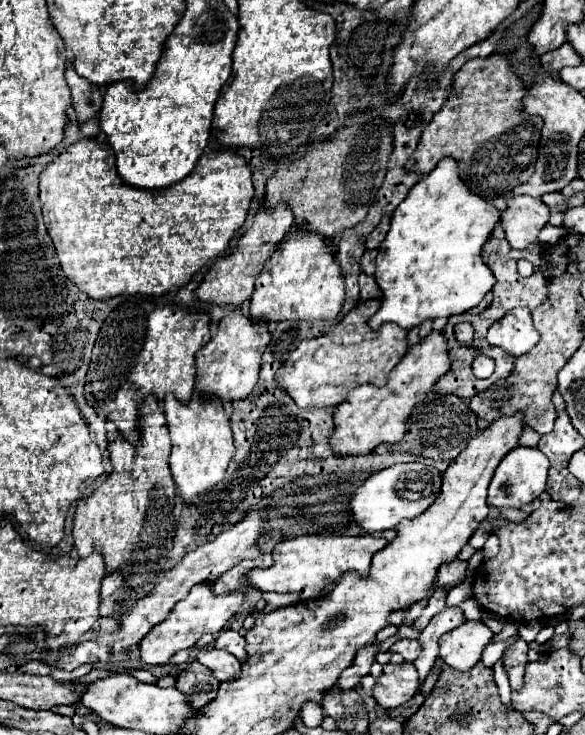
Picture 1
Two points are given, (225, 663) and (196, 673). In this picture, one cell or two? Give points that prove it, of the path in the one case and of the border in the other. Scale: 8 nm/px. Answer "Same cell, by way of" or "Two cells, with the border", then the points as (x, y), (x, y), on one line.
Two cells, with the border (194, 658), (203, 666), (210, 668), (215, 678), (220, 681)

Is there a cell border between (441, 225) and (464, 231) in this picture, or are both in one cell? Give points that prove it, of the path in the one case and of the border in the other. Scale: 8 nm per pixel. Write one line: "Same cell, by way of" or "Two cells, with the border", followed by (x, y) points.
Same cell, by way of (453, 224)

